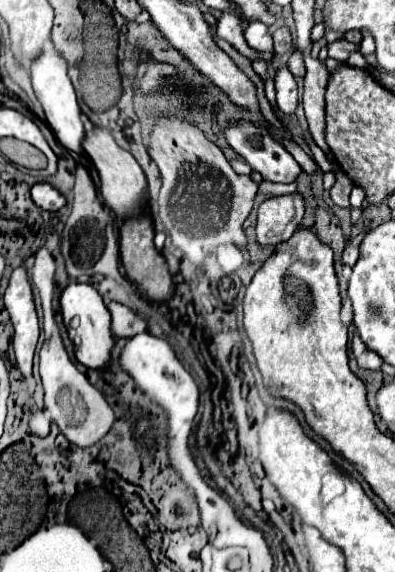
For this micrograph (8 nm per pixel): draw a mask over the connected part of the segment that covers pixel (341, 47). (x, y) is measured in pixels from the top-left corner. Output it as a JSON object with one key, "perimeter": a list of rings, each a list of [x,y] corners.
{"perimeter":[[[342,40],[342,42],[332,42],[328,46],[328,56],[338,60],[338,62],[346,62],[348,56],[352,52],[358,52],[360,50],[360,44],[354,44],[354,42],[348,42],[348,40]]]}

